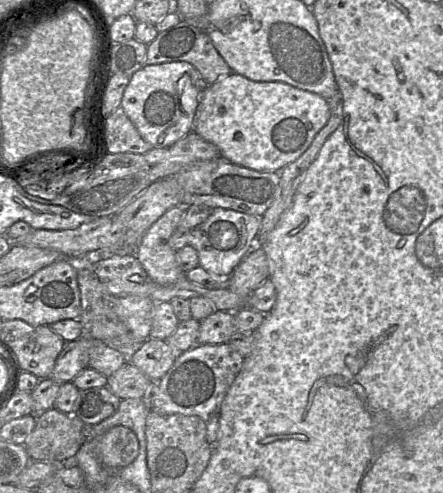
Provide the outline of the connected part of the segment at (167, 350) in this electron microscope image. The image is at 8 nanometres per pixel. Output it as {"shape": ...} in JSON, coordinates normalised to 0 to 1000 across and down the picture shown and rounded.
{"shape":[[[334,686],[289,732],[352,775],[381,753],[400,720],[375,690]]]}

